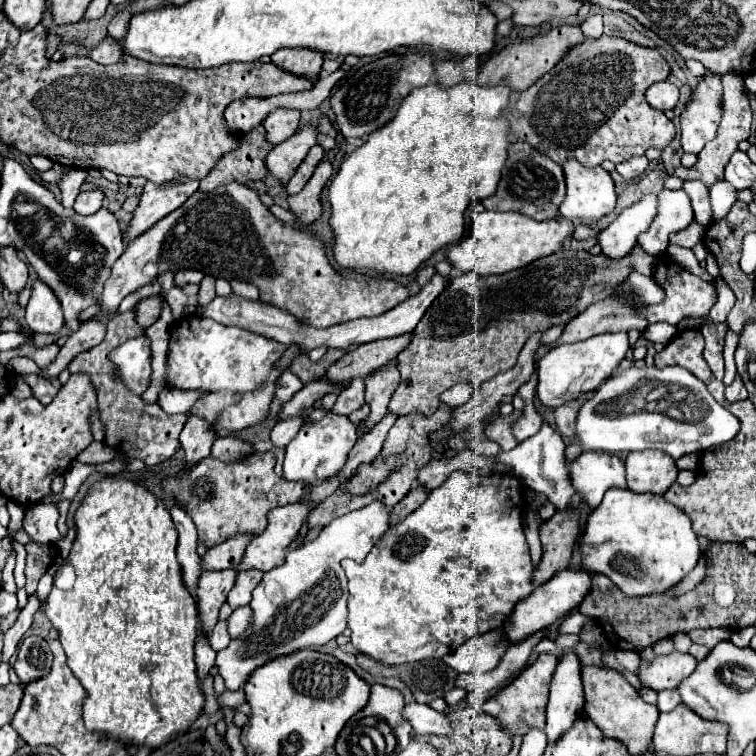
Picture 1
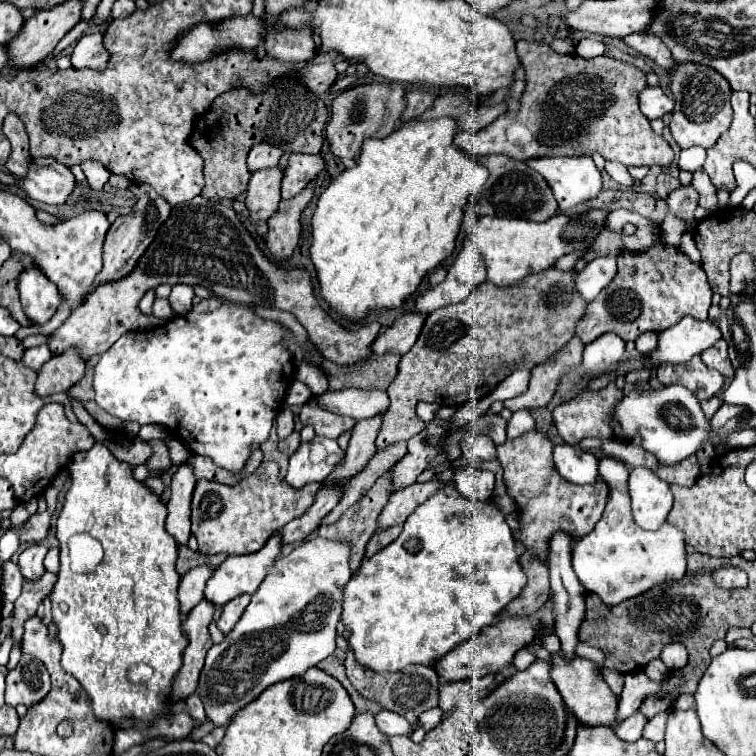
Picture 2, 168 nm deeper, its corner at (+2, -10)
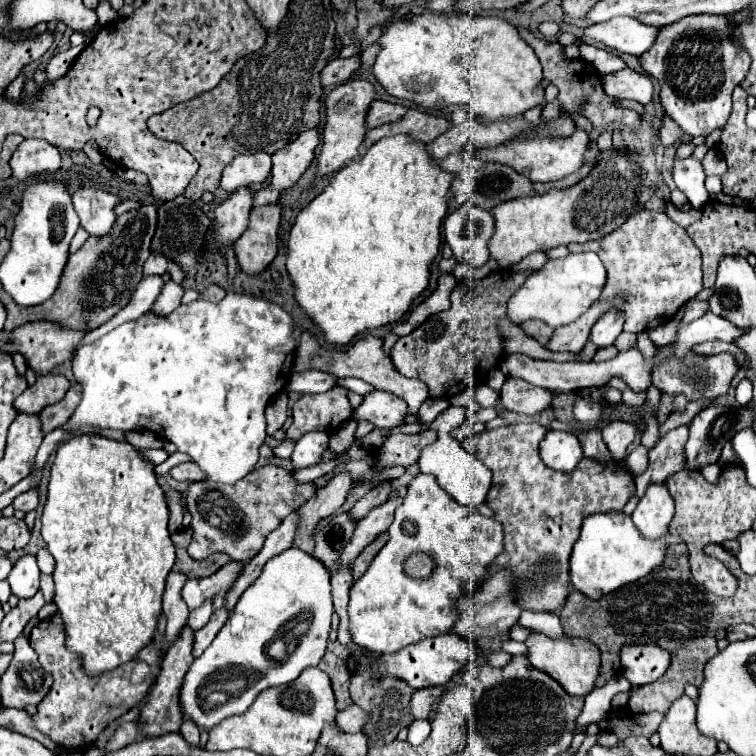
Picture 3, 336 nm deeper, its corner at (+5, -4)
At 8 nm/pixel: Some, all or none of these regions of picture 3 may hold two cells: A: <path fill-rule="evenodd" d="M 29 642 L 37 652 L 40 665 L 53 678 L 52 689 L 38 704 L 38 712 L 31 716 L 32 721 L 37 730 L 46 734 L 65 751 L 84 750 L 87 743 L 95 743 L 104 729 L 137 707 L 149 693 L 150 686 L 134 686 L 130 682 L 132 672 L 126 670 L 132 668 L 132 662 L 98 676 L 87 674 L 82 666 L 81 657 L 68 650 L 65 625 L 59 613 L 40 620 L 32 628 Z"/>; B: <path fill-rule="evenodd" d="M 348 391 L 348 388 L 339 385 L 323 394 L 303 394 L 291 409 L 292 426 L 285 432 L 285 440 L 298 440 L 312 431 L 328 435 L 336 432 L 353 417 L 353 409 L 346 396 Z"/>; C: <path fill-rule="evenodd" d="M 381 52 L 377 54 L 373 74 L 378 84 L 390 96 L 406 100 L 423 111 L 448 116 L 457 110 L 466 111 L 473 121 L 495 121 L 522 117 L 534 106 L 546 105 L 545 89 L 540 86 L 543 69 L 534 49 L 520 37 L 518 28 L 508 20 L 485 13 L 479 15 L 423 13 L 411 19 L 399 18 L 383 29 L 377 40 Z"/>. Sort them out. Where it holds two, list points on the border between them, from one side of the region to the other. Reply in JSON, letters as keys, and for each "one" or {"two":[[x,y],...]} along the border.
{"A":"one","B":"one","C":"one"}

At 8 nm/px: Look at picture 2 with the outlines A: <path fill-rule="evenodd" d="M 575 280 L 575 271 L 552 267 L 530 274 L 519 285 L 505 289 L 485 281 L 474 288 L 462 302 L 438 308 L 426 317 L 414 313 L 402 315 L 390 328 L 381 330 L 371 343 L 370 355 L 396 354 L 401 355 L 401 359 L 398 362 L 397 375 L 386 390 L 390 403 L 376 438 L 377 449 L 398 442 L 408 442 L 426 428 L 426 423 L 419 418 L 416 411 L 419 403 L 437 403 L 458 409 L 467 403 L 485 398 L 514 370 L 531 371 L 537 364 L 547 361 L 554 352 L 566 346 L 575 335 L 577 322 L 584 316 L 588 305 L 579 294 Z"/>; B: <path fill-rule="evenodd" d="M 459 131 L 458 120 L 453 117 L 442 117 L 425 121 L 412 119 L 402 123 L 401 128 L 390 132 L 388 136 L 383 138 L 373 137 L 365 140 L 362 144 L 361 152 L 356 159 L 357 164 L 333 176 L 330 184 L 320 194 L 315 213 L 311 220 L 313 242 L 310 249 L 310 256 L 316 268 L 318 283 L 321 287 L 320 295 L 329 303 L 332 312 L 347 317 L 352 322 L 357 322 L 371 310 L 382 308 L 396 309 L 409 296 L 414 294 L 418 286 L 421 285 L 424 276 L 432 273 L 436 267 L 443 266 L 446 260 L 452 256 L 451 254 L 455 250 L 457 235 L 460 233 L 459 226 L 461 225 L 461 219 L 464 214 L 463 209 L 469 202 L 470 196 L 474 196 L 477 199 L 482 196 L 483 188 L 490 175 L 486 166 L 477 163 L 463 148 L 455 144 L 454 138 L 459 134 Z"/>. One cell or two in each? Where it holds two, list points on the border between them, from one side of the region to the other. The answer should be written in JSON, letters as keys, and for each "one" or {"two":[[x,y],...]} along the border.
{"A":{"two":[[425,317],[416,340],[401,355]]},"B":"one"}

